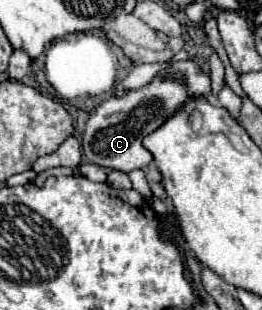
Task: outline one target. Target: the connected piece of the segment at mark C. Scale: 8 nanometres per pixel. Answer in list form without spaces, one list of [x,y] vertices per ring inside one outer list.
[[[172,61],[166,71],[158,73],[148,85],[140,89],[130,89],[122,97],[108,97],[100,103],[82,135],[82,147],[88,161],[118,171],[134,171],[152,163],[152,153],[142,145],[142,139],[156,131],[166,119],[178,113],[190,97],[206,97],[210,93],[210,75],[202,71],[196,61]]]

